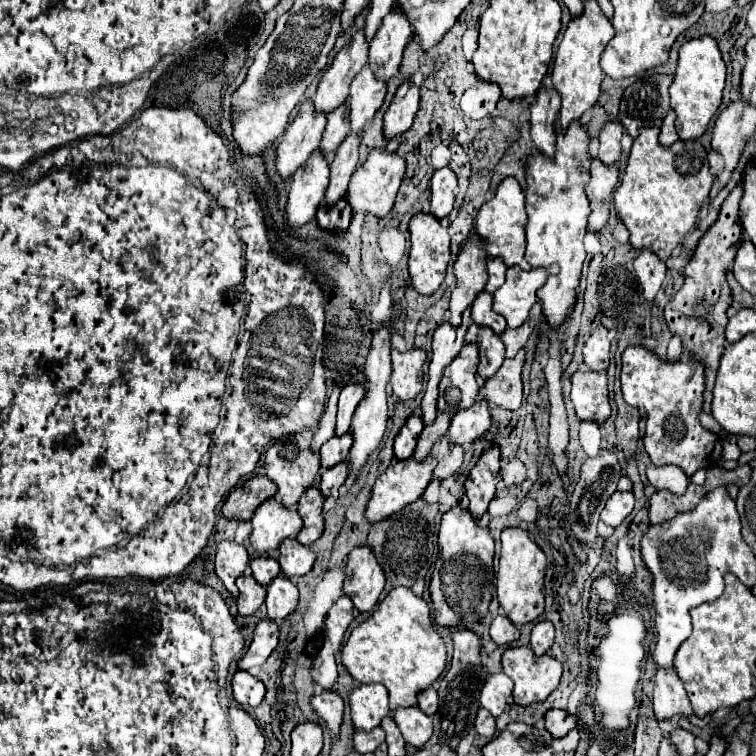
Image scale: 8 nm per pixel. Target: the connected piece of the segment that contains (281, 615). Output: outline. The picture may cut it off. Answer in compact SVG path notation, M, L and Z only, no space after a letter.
M280 574L278 578L274 578L266 586L266 590L268 590L266 608L268 608L268 618L270 620L280 622L296 610L296 606L298 606L298 588L292 584L292 580L288 580L286 576Z

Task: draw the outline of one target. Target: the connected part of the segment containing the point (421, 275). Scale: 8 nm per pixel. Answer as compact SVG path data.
M416 214L410 220L410 258L408 258L408 270L412 276L412 288L418 294L424 296L432 296L444 282L444 274L446 274L446 266L450 260L450 236L446 232L446 228L440 226L440 222L432 216L432 214Z

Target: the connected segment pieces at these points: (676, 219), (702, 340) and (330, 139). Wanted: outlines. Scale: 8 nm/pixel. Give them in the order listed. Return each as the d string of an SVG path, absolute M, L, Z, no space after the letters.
M642 126L634 138L620 186L614 192L618 218L630 232L634 248L650 248L658 258L668 260L682 236L694 226L700 204L708 198L714 176L706 160L706 150L698 140L678 140L672 146L658 142L660 128Z
M742 180L724 200L718 220L700 238L700 244L694 256L684 268L684 284L676 292L676 296L668 302L666 312L664 312L670 332L674 336L680 336L684 350L690 352L694 358L698 358L698 362L702 362L706 368L706 388L704 388L704 412L706 414L712 412L710 402L712 402L712 388L716 380L716 368L718 368L718 362L726 344L726 336L724 336L724 330L728 324L726 310L732 304L732 290L726 282L726 272L732 268L734 256L738 252L736 248L742 240L742 226L738 218L740 198L742 198Z
M344 102L340 108L328 114L328 124L322 134L322 144L320 144L320 152L326 158L332 158L334 152L338 150L338 144L342 144L342 140L348 136L348 130L350 130L350 120L346 120L348 110L350 108L346 108L346 102Z

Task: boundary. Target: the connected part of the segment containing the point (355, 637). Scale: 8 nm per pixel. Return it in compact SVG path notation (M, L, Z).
M398 586L378 604L378 608L372 612L368 620L364 620L360 626L352 630L346 646L342 648L342 664L360 684L382 682L390 692L390 710L394 710L396 706L416 706L416 694L422 688L428 688L442 674L446 666L446 646L440 634L436 632L428 604L422 598L414 596L410 588Z

